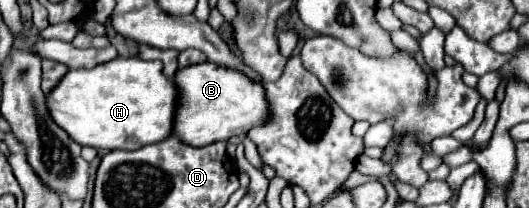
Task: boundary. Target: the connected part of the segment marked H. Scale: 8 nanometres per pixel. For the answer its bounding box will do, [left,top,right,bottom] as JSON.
[46,58,178,150]

